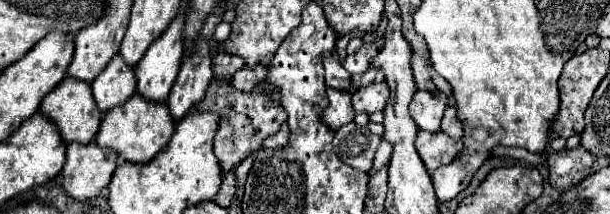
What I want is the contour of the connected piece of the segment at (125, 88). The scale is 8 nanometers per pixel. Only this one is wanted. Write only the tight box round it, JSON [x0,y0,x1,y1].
[91,57,135,113]

